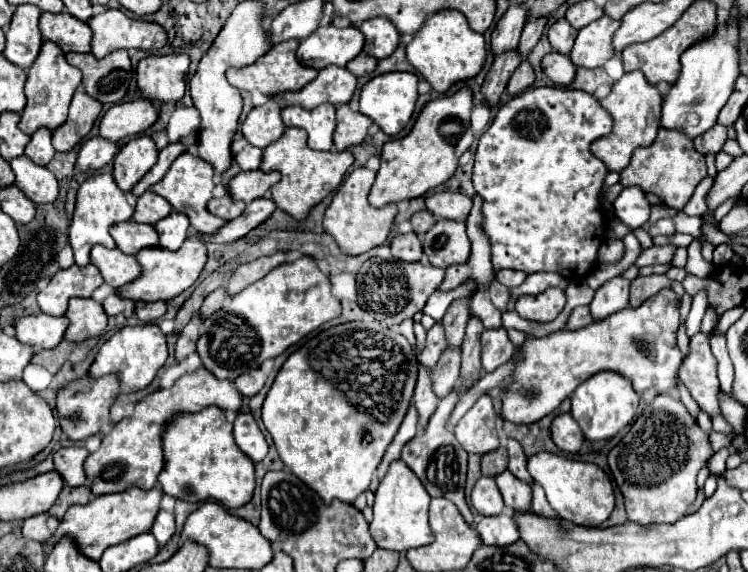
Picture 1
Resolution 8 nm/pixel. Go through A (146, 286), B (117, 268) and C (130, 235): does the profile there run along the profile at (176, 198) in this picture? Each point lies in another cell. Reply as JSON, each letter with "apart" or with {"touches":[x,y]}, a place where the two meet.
{"A":{"touches":[200,233]},"B":"apart","C":"apart"}

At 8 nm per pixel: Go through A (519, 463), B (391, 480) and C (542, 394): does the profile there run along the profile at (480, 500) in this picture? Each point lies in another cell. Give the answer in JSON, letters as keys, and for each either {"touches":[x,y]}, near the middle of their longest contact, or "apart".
{"A":"apart","B":"apart","C":"apart"}

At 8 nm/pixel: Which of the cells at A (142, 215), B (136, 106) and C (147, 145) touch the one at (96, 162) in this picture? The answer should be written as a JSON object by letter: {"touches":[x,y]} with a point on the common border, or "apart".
{"A":"apart","B":{"touches":[110,139]},"C":{"touches":[118,152]}}

